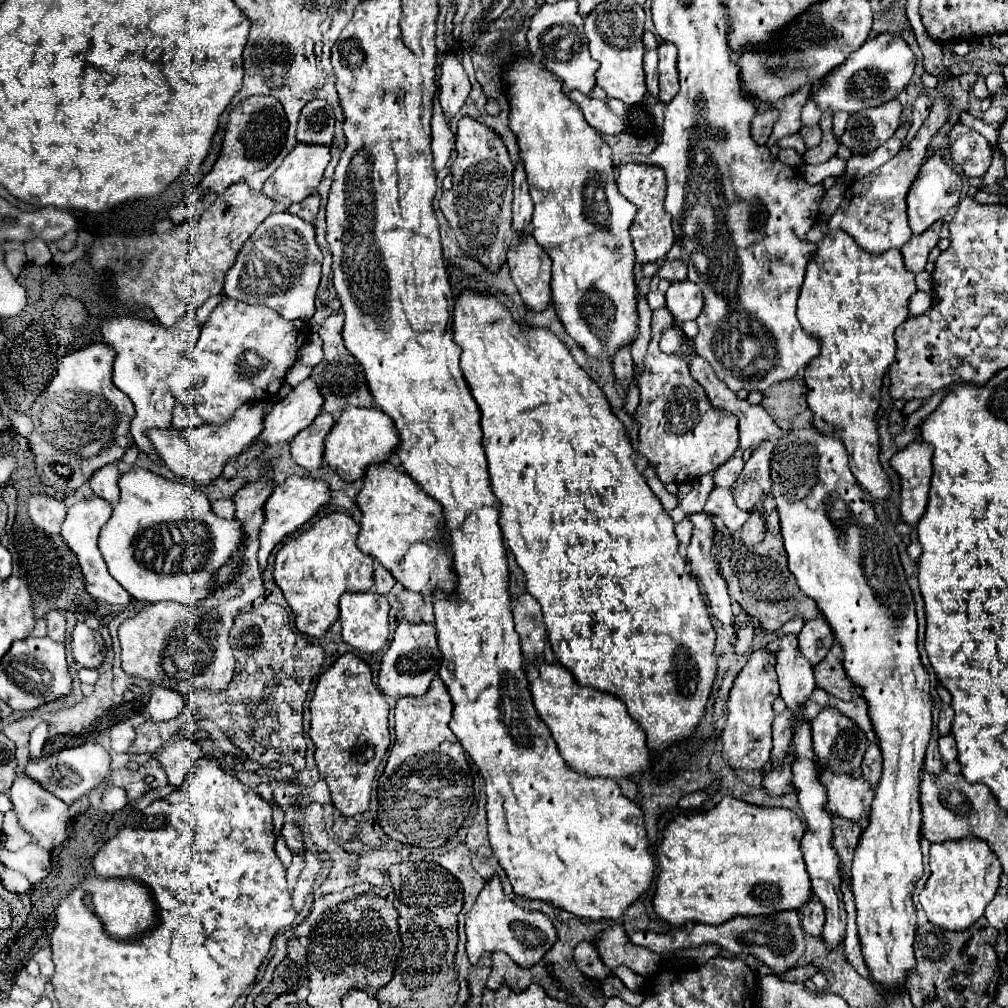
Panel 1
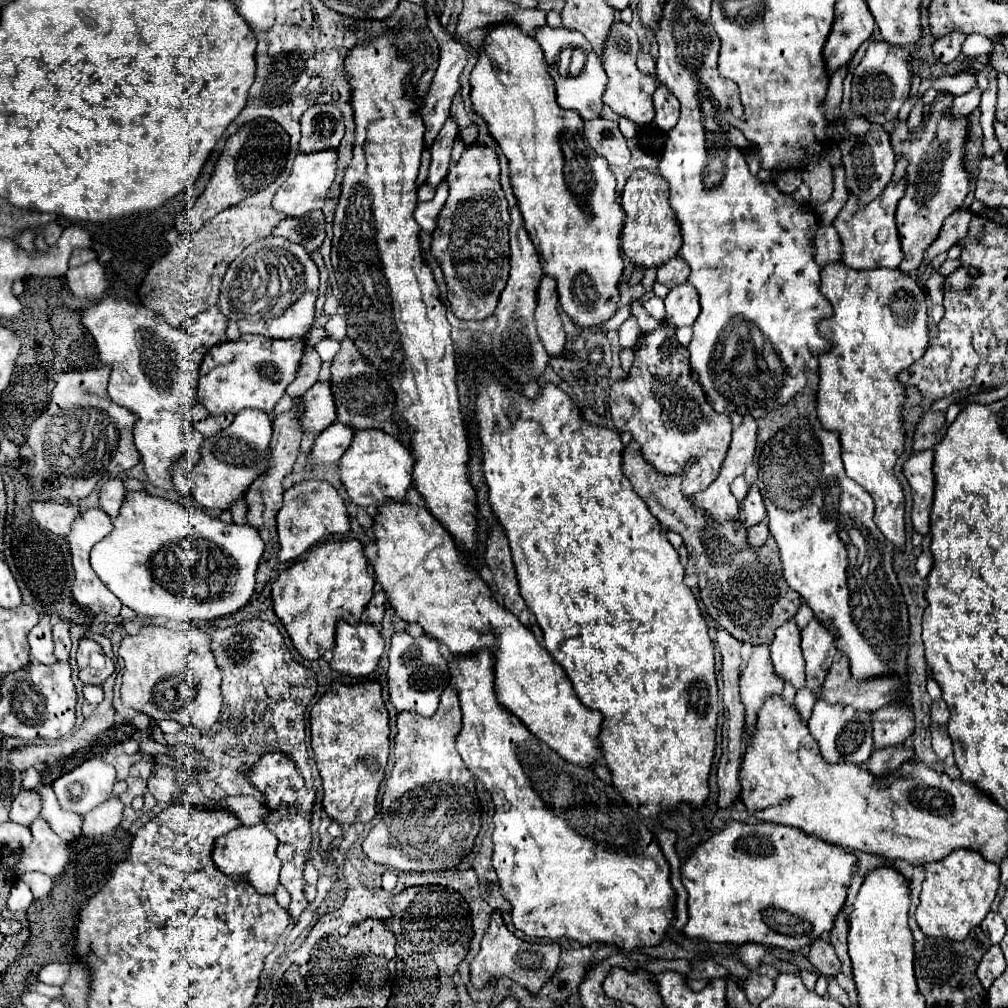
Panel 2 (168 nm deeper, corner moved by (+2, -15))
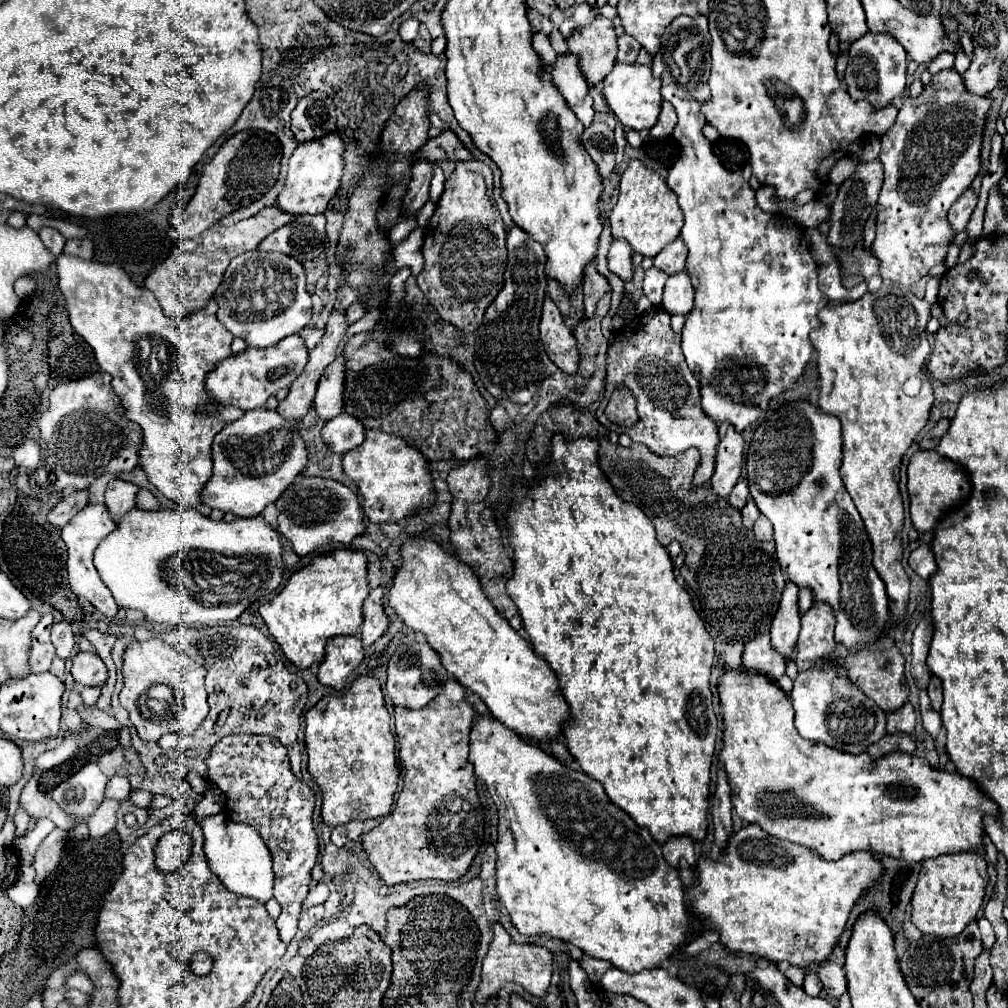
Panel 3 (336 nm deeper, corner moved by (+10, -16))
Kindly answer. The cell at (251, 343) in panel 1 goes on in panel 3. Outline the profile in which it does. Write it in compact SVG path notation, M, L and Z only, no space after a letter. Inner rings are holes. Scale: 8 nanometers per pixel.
M300 334L286 336L270 348L248 348L244 354L222 360L206 378L208 392L224 406L236 406L242 410L262 408L266 400L282 388L288 388L304 370L308 360L308 348Z

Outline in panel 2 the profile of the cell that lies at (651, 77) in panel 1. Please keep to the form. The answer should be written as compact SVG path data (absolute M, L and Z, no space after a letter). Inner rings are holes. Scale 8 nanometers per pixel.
M640 53L640 55L638 55L638 69L644 71L646 75L656 77L656 75L654 75L654 65L656 65L656 61L652 59L650 53Z

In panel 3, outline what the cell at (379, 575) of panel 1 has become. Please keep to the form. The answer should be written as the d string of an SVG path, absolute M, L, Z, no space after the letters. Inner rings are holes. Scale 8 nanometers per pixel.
M384 586L370 592L364 602L364 622L360 628L360 636L364 646L374 644L388 630L388 614L384 612Z

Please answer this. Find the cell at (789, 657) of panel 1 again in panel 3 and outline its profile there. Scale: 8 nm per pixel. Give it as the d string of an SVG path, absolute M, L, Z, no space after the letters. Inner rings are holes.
M788 582L770 630L774 650L778 650L786 660L790 658L800 632L800 618L802 614L798 610L798 586L794 582Z

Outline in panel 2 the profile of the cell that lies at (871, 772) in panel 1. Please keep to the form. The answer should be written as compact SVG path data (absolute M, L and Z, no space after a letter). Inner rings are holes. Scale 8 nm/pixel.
M896 745L896 747L884 747L870 755L866 761L866 769L872 775L886 775L894 773L904 761L908 761L914 755L914 749L908 745Z

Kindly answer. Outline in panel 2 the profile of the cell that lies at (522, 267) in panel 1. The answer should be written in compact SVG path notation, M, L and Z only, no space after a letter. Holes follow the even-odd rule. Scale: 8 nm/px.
M548 275L542 277L538 285L538 307L534 309L538 337L550 355L558 355L564 349L564 329L558 315L558 295L556 295L556 281Z

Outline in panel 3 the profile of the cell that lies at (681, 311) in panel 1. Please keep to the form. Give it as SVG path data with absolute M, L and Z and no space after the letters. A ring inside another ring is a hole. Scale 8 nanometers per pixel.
M686 270L676 272L674 276L668 278L662 304L670 314L684 314L686 316L690 312L690 308L694 304L694 288L692 288L690 276Z

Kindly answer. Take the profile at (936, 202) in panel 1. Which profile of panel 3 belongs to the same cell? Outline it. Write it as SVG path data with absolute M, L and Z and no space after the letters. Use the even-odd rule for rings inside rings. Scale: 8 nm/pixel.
M942 70L932 76L918 98L906 98L894 126L882 136L880 162L884 166L884 186L880 190L876 210L876 238L872 244L878 258L880 276L884 280L912 286L936 264L942 264L948 254L956 232L946 220L950 206L970 188L972 180L980 172L980 152L986 128L986 118L992 108L992 98L970 94L964 86L964 78L954 70Z

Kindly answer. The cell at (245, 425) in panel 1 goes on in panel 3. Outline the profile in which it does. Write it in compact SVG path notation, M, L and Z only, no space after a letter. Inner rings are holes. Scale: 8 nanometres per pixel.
M256 408L248 410L240 420L230 422L226 428L222 428L222 432L216 434L212 444L212 460L214 460L214 474L202 490L202 502L222 512L234 512L240 518L252 518L260 516L270 502L276 502L282 496L282 492L294 482L294 478L302 474L302 470L308 466L308 452L304 438L300 436L298 420L286 420L276 410Z

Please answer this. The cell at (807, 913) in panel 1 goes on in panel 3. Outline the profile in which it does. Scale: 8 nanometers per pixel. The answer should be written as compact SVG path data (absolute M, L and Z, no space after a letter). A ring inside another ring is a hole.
M824 962L822 966L818 966L816 970L818 978L824 984L824 990L828 996L832 998L842 998L842 994L846 992L846 976L844 976L844 968L836 966L834 962Z

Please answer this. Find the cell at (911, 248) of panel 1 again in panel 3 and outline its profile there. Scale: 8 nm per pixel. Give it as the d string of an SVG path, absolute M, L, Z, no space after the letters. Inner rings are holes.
M968 188L968 190L954 202L954 206L952 206L950 212L948 212L948 220L950 220L950 224L952 224L952 228L954 228L956 232L960 232L960 230L966 228L972 212L974 212L974 208L976 208L976 204L978 204L978 196L976 196L976 192L974 192L972 188Z

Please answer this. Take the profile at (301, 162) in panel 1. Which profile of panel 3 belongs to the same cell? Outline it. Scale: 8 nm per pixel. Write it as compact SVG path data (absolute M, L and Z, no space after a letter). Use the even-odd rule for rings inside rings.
M330 132L318 140L300 144L290 156L286 186L278 196L278 206L290 214L324 214L328 202L336 196L344 172L344 138L340 132Z

